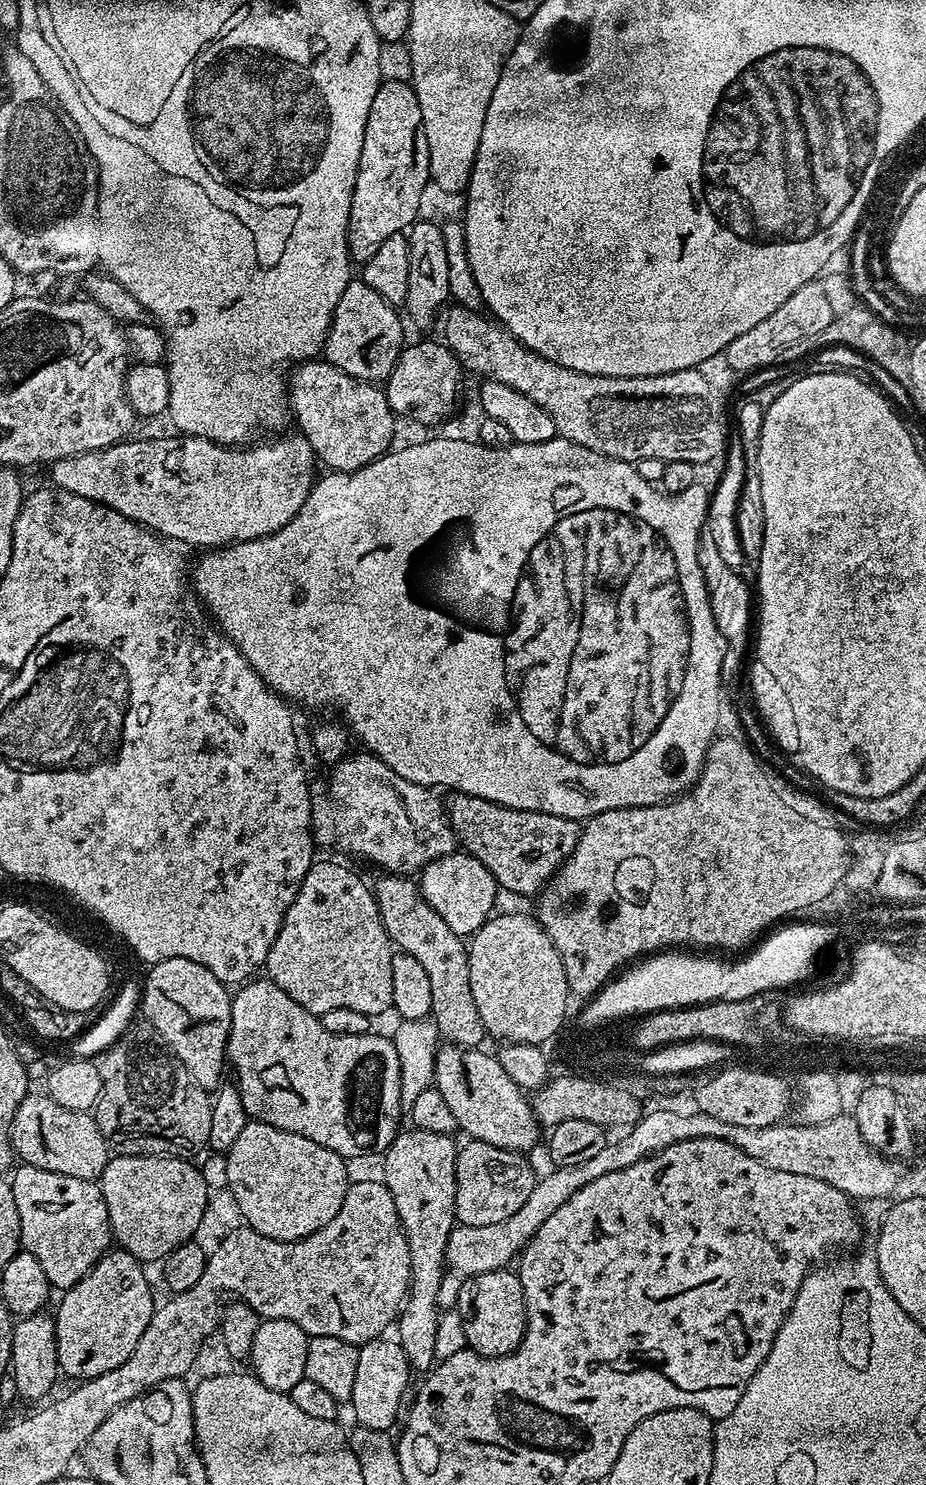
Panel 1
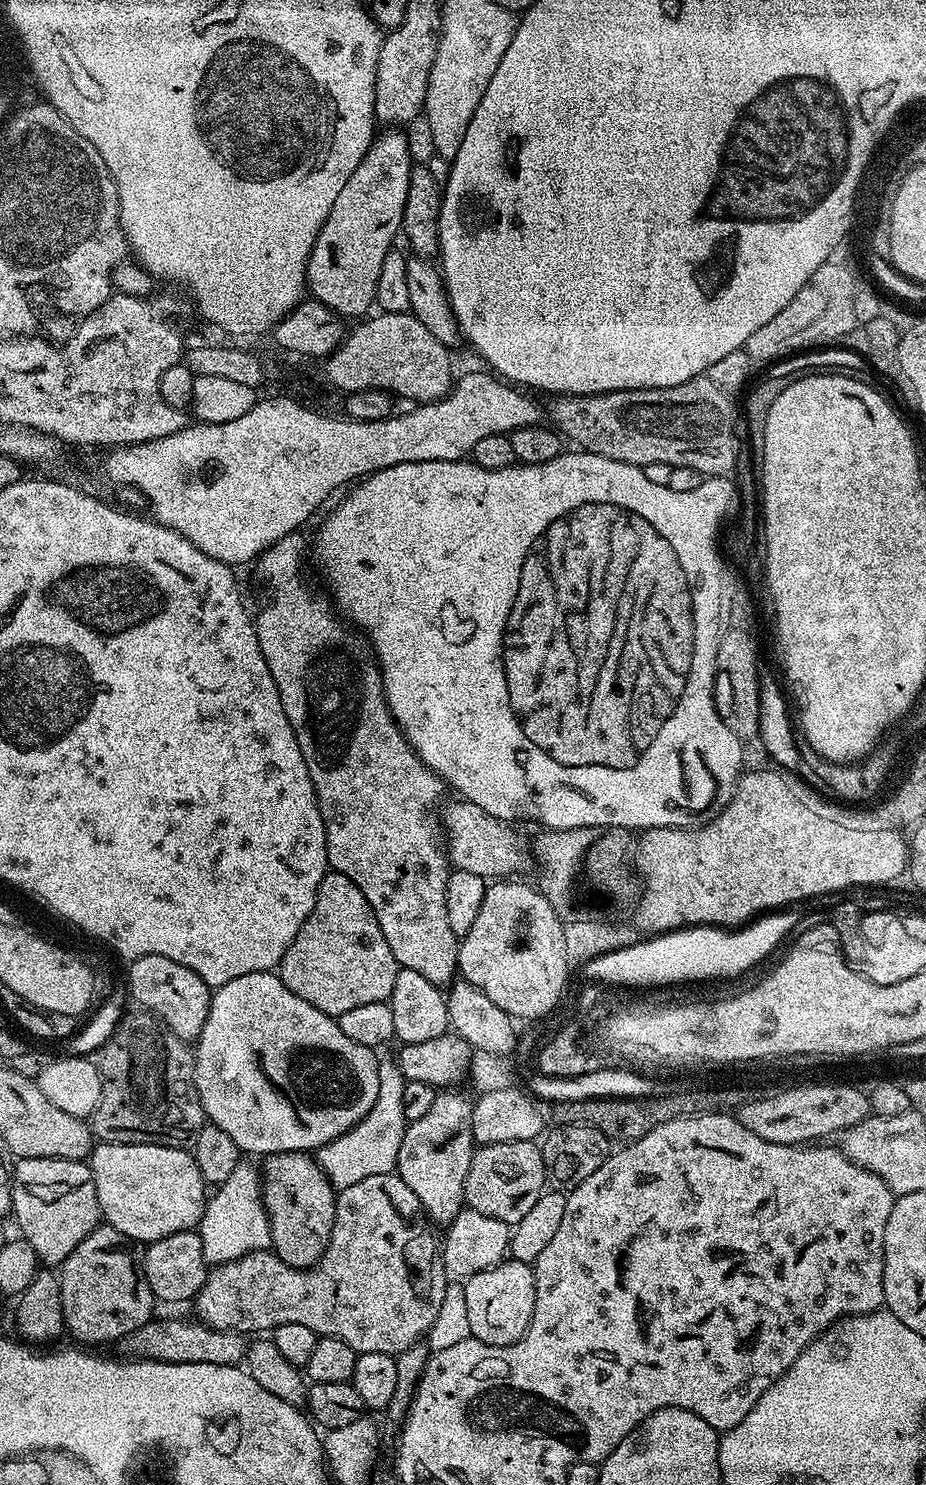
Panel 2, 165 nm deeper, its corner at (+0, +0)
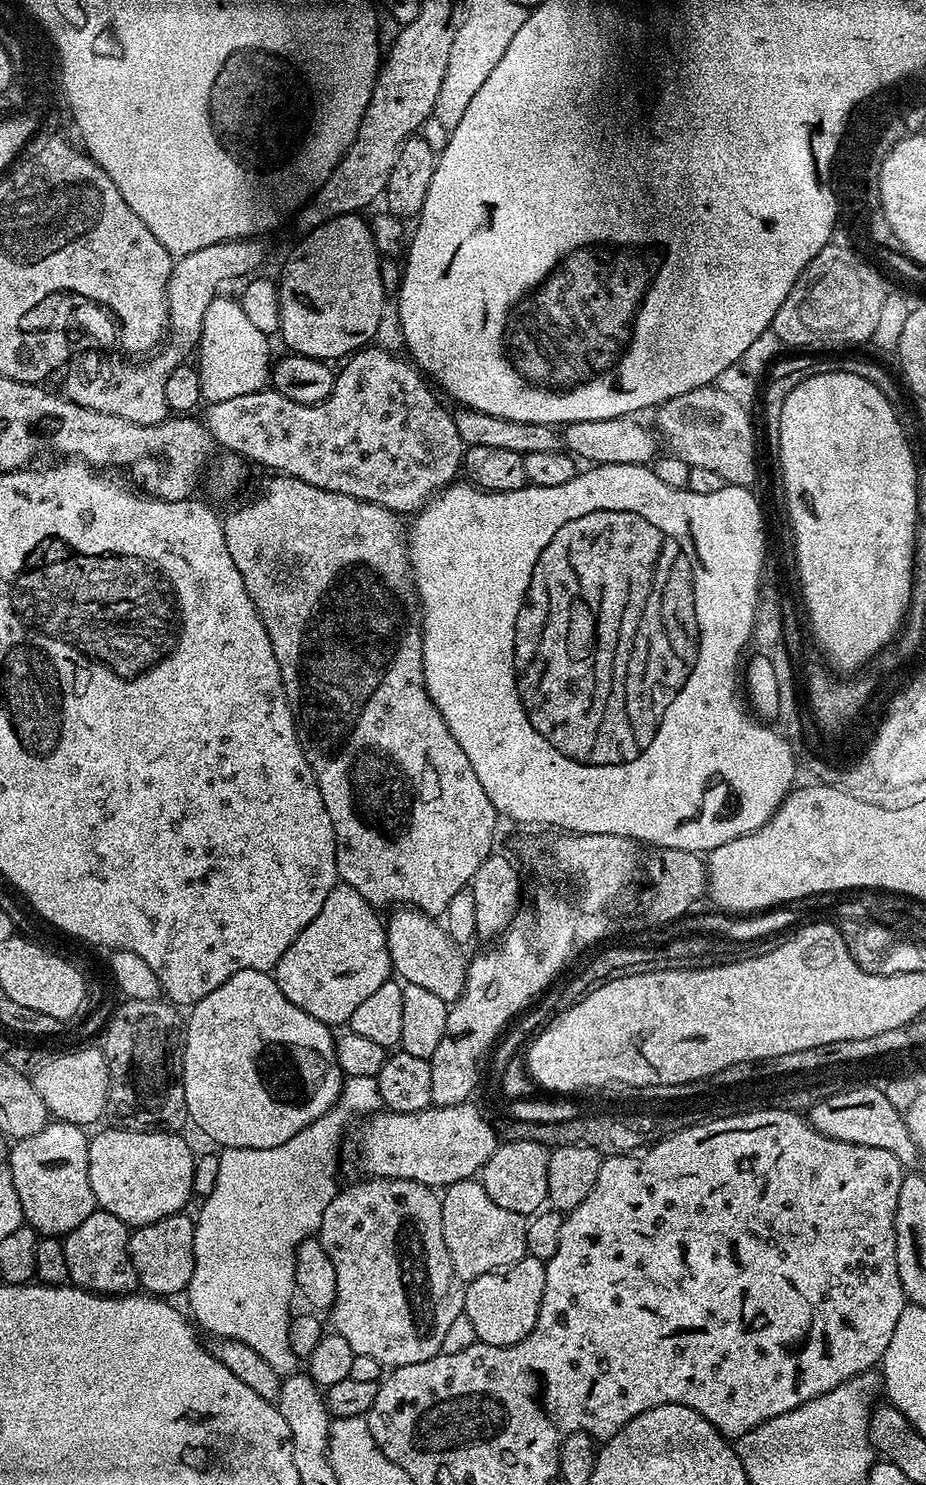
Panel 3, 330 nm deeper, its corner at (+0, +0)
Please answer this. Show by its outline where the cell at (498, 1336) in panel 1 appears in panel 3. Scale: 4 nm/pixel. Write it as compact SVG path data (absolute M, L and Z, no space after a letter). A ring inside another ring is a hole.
M526 1255L508 1268L467 1281L464 1289L464 1314L470 1318L479 1343L505 1348L522 1342L522 1338L531 1334L538 1322L538 1310L546 1290L544 1266L545 1261Z

